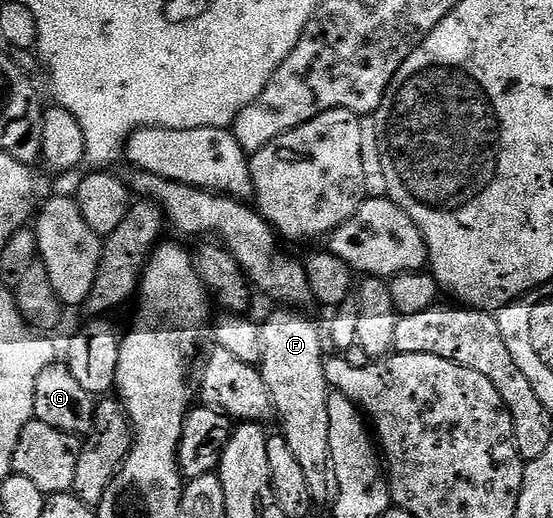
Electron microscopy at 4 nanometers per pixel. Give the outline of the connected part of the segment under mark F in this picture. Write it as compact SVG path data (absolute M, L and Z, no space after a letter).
M300 311L272 313L260 325L262 355L260 377L266 383L275 416L280 417L282 435L290 443L290 451L298 455L298 463L306 474L313 502L327 502L330 497L332 456L330 455L330 388L323 374L326 349L320 346L320 329Z

